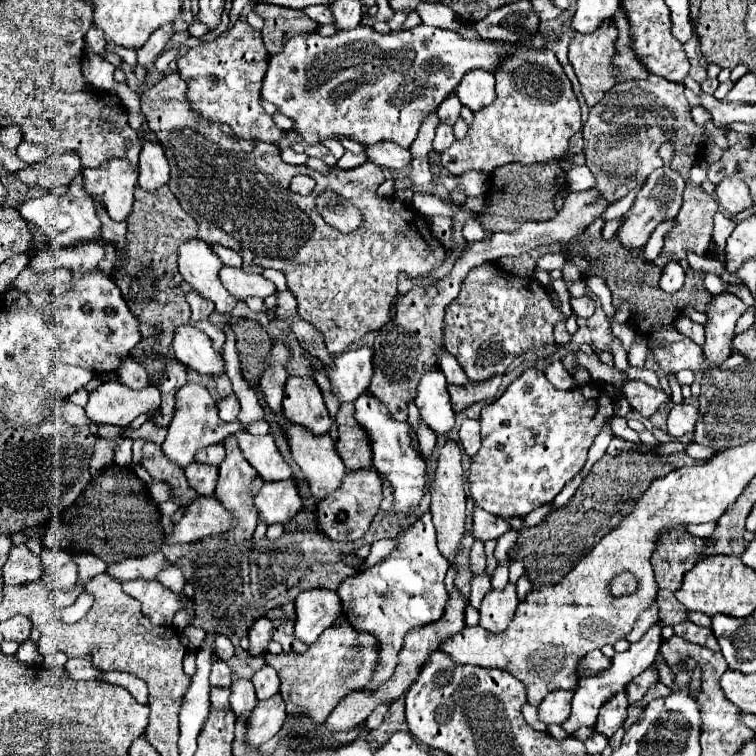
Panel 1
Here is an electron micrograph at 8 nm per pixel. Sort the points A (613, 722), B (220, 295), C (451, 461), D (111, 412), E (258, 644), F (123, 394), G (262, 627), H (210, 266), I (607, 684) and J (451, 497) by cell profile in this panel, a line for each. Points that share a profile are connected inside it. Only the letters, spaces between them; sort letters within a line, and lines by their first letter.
A
B H
C J
D F
E G
I

